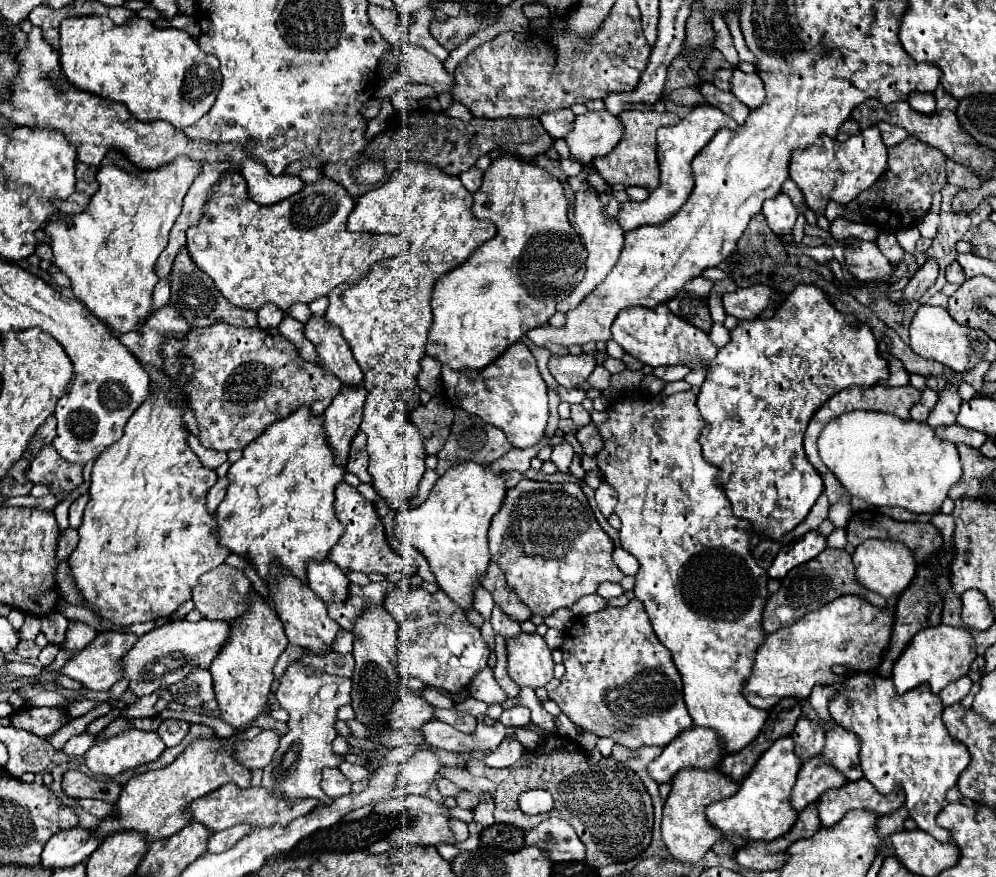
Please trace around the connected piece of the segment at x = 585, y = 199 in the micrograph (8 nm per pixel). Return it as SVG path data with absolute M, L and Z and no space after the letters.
M579 192L575 196L575 222L579 226L579 234L581 234L581 240L583 240L583 246L587 250L587 270L585 270L585 276L581 280L581 284L571 292L571 296L567 296L563 302L557 304L557 310L559 312L567 312L571 308L577 308L579 302L597 286L605 280L605 276L609 274L609 270L615 266L617 258L619 258L619 252L623 248L623 232L617 224L615 218L611 218L605 210L603 210L603 202L599 200L599 194L597 192Z

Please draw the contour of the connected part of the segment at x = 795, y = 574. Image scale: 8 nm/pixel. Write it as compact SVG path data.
M825 548L817 558L793 568L783 580L781 580L781 588L779 592L775 592L763 610L763 630L767 634L785 628L793 622L797 622L799 618L803 618L807 612L813 612L817 608L821 608L823 604L845 596L845 594L853 594L853 596L861 596L865 602L877 606L877 608L885 608L885 598L877 596L875 592L869 592L867 588L861 588L861 584L857 584L857 578L853 576L853 562L851 556L845 554L843 550L831 550Z

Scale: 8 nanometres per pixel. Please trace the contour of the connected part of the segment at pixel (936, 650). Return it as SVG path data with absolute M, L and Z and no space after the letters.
M939 624L935 628L923 628L913 636L909 642L909 648L897 658L897 664L893 666L893 684L897 694L905 694L921 684L929 684L933 694L939 694L949 682L965 676L969 672L971 662L975 660L975 642L965 628L953 628Z

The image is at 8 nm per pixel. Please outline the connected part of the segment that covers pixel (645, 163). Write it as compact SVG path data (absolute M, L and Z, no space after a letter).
M625 110L621 112L619 120L625 130L621 142L607 156L597 156L593 160L593 168L605 178L607 184L613 184L613 188L617 190L623 190L627 186L655 188L659 184L655 132L663 126L663 114L657 110Z

